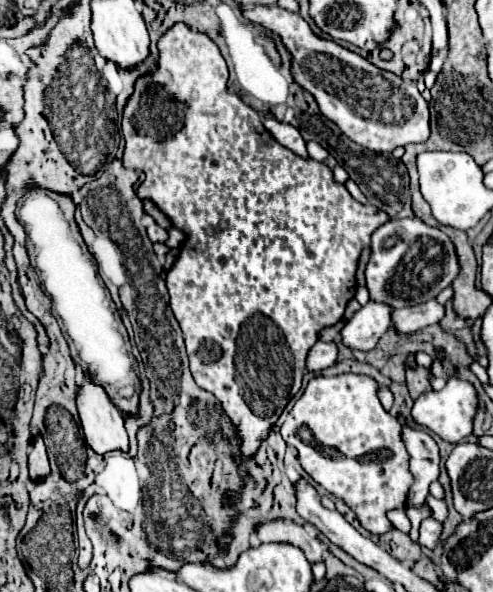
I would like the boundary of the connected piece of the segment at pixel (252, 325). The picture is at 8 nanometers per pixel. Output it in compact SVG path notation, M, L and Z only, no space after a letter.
M184 23L174 25L168 33L164 33L158 41L160 49L160 67L156 73L144 75L136 81L134 95L124 107L124 117L122 117L122 135L126 139L126 149L124 149L124 167L142 171L146 175L144 183L138 189L140 199L150 199L160 207L174 227L182 229L188 239L180 247L180 255L174 263L174 267L168 271L166 285L170 291L170 307L174 311L174 317L178 319L186 349L188 349L188 359L190 359L190 371L198 387L210 391L224 407L226 415L232 419L236 427L236 435L242 441L242 455L250 457L254 451L260 447L260 443L266 439L268 431L288 405L288 401L300 391L302 387L302 377L306 373L306 355L312 349L312 345L318 341L318 333L328 327L336 325L342 315L346 303L354 297L356 293L356 267L358 267L358 257L364 247L370 247L370 237L374 229L390 221L390 215L384 213L382 209L376 209L374 205L362 205L356 199L350 197L344 185L338 185L332 179L332 171L314 159L302 159L294 155L290 149L282 147L262 125L260 115L248 107L236 93L228 93L228 67L224 57L220 55L216 43L204 35L204 33L194 33L190 31Z

